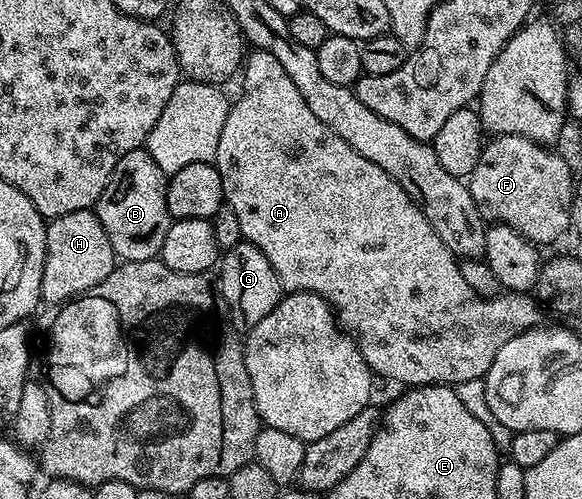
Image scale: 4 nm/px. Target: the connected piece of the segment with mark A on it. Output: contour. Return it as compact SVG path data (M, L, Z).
M251 50L244 59L242 79L243 96L230 105L230 112L224 121L224 129L220 132L220 145L216 145L216 157L213 164L220 173L225 206L230 207L232 213L236 213L236 218L240 220L240 233L243 240L256 245L256 249L260 249L260 253L268 257L268 265L276 269L276 277L282 283L283 292L311 291L326 300L336 312L336 318L342 330L354 340L354 344L360 349L364 361L375 376L383 375L386 379L407 383L405 386L410 389L431 385L457 385L477 379L485 380L492 361L496 361L496 353L500 353L503 345L508 345L512 337L530 331L543 322L542 304L530 293L503 293L495 299L485 299L472 293L468 281L464 281L464 276L460 274L459 260L448 249L448 245L444 245L444 241L436 237L436 229L428 225L428 217L424 217L424 213L412 201L412 197L404 193L404 189L400 189L400 185L396 185L396 181L392 181L392 177L388 177L388 173L384 173L380 165L368 161L368 157L360 157L360 153L356 153L356 149L352 149L348 141L336 137L336 133L332 133L332 129L328 129L328 125L324 125L324 121L320 121L320 117L316 117L312 109L308 109L304 97L300 97L300 89L296 89L292 77L284 73L280 61L276 61L272 53Z

